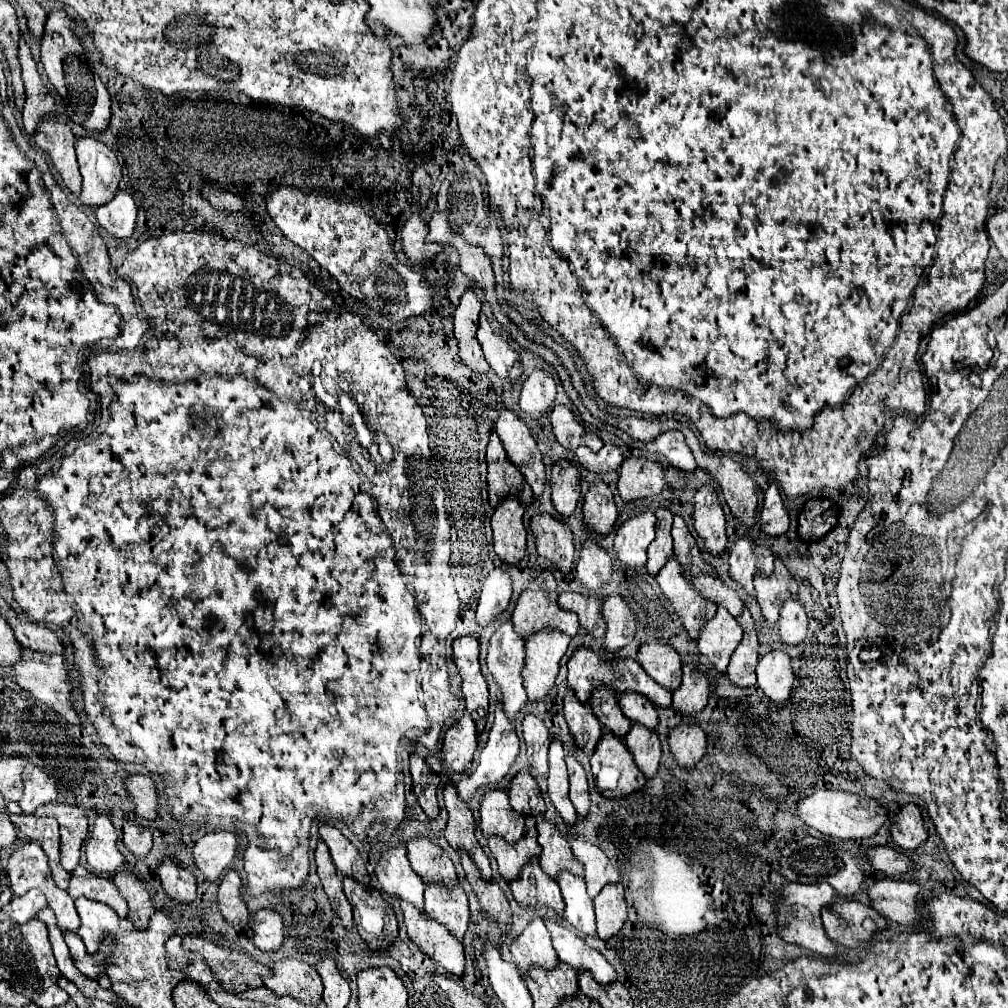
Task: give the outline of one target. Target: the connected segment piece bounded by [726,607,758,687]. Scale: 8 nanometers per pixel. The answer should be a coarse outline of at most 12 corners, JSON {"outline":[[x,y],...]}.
{"outline":[[744,607],[736,621],[744,639],[726,673],[734,685],[754,687],[758,639]]}

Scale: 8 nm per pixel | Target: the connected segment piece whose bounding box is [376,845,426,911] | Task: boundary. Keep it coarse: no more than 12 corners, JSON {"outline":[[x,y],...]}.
{"outline":[[384,845],[380,887],[424,911],[424,881],[408,867],[404,845]]}

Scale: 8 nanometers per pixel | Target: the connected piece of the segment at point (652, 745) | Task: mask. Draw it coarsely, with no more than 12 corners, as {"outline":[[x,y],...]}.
{"outline":[[634,723],[626,735],[628,751],[646,779],[660,761],[656,731]]}

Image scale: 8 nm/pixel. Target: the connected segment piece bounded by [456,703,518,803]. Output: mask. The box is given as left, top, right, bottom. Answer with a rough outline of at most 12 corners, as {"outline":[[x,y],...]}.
{"outline":[[498,703],[478,767],[456,787],[464,803],[508,775],[516,731]]}

